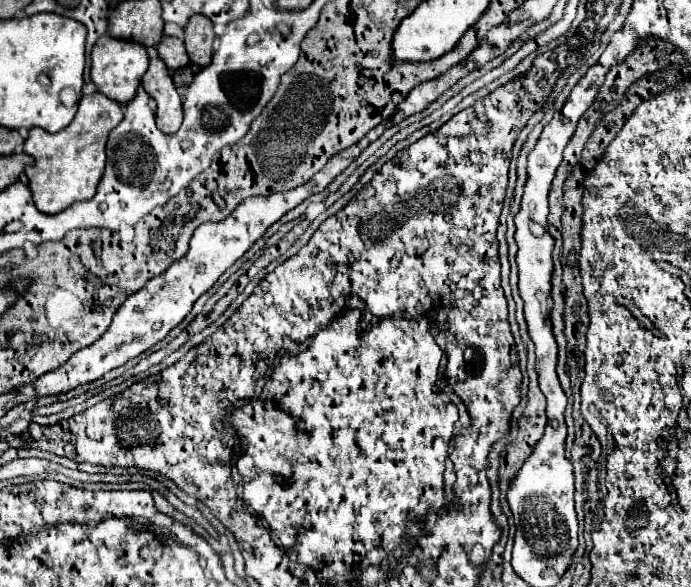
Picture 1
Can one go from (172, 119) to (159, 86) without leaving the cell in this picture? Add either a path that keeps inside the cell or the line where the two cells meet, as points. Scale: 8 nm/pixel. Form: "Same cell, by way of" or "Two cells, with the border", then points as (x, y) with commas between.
Same cell, by way of (164, 102)

